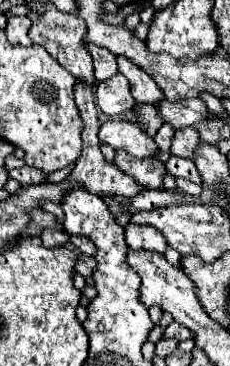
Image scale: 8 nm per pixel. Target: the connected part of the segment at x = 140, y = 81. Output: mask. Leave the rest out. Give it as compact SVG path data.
M117 55L117 63L119 63L119 71L129 79L131 93L137 103L155 103L163 97L157 83L149 75L145 75L143 69L135 67L131 59L127 59L125 55Z

